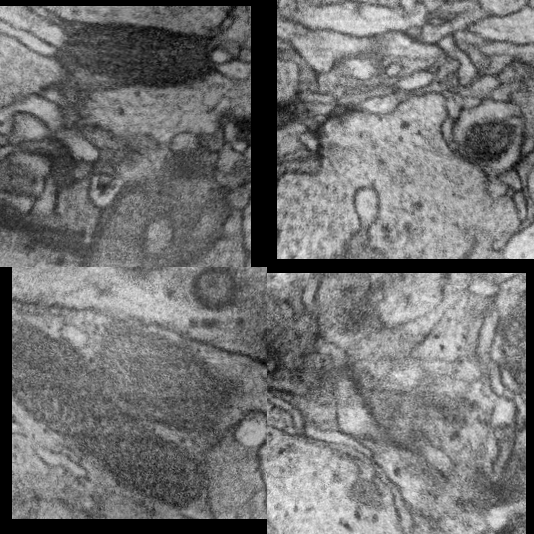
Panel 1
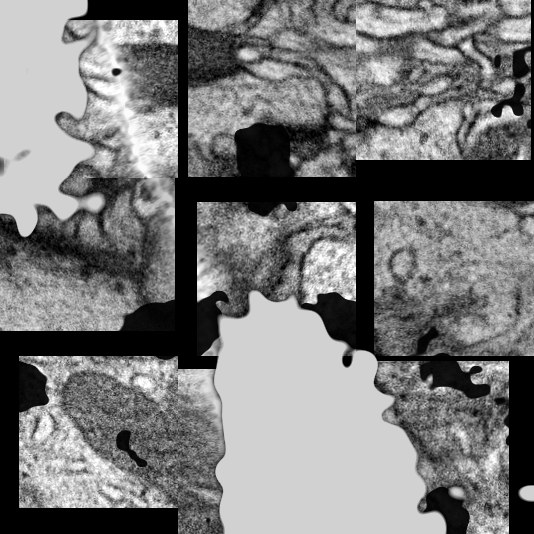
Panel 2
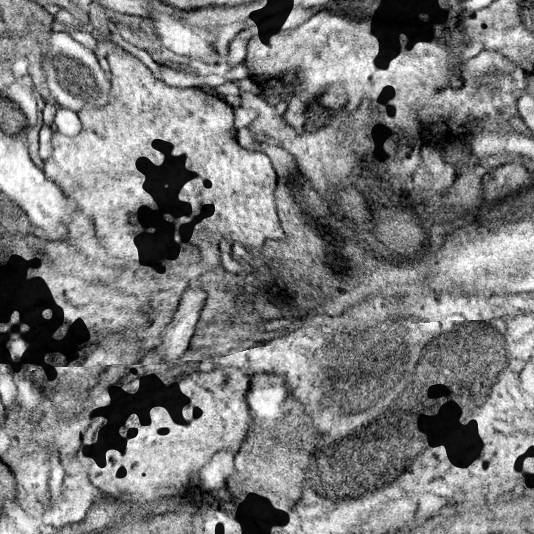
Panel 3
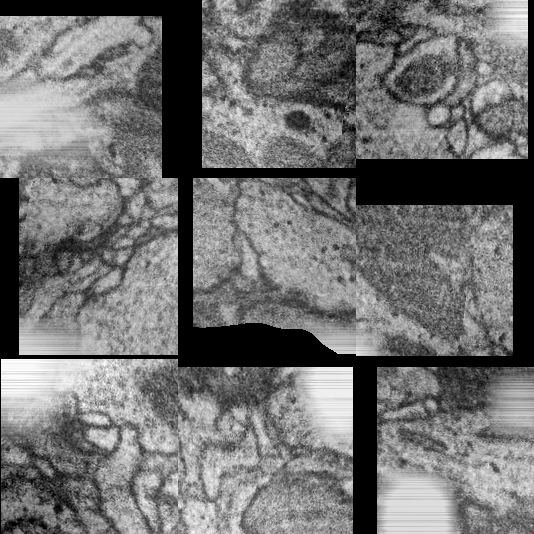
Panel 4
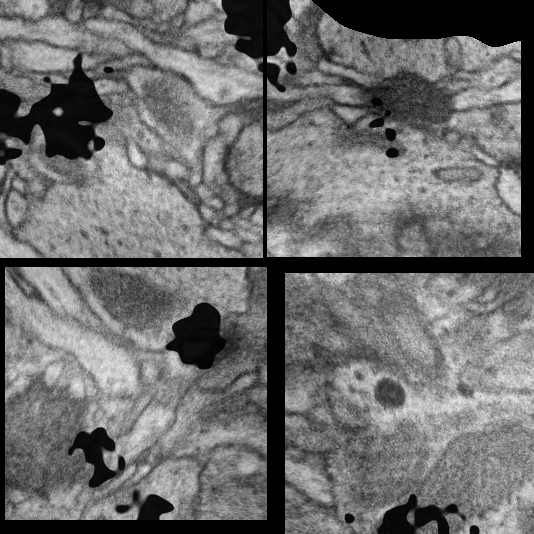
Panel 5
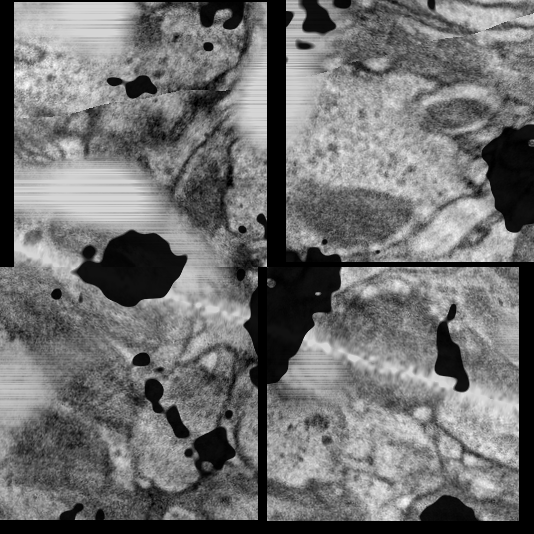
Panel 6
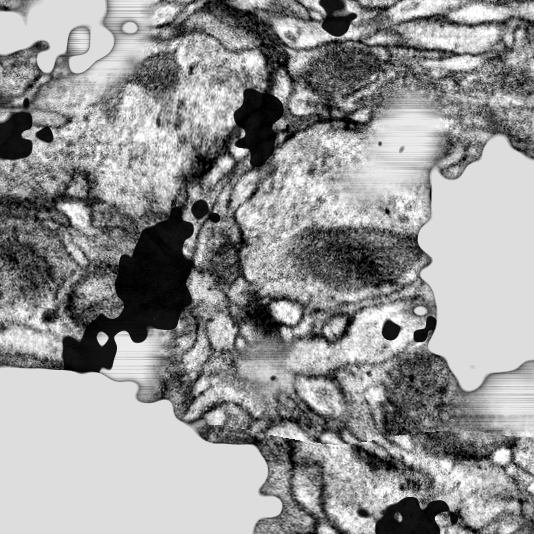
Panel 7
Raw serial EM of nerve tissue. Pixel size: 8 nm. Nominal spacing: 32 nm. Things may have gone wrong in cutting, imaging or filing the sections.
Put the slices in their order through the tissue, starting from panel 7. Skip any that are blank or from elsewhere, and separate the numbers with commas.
7, 6, 5, 4, 3, 2, 1

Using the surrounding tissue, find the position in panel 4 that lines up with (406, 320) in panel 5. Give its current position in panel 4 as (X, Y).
(276, 54)

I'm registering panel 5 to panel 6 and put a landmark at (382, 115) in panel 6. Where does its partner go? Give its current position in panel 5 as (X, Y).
(119, 200)

